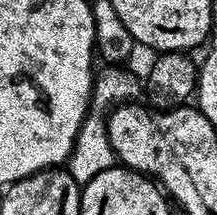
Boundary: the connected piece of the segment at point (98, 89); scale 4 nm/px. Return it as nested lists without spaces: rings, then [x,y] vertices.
[[[101,64],[95,72],[93,91],[90,95],[90,106],[83,121],[83,127],[74,141],[73,151],[66,164],[66,170],[79,185],[90,182],[96,175],[104,170],[113,168],[116,163],[114,148],[108,139],[107,121],[110,110],[120,105],[132,103],[141,97],[144,85],[128,70],[127,66],[121,64]]]

